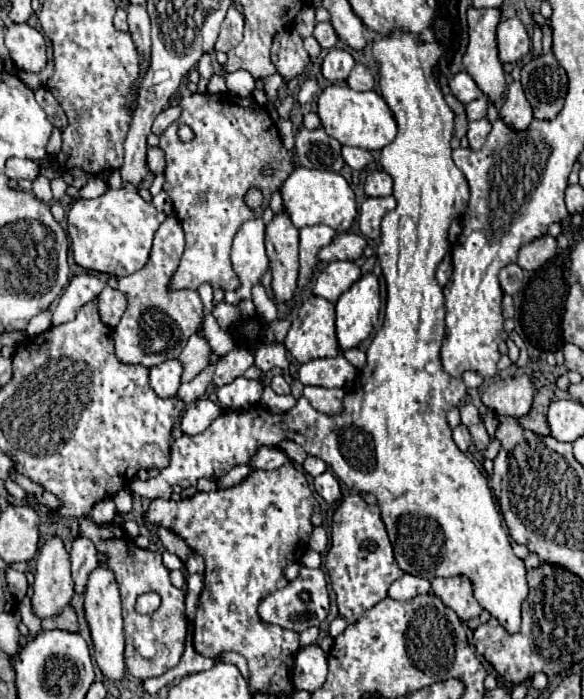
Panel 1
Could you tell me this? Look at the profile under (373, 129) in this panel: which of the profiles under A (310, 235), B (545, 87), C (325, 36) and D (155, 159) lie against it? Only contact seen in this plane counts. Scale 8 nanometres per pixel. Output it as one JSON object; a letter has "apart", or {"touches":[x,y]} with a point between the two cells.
{"A":"apart","B":"apart","C":"apart","D":"apart"}

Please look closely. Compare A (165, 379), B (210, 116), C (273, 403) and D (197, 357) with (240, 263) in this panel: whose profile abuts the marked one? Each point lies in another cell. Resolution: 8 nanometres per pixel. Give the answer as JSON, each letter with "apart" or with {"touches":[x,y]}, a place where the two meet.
{"A":"apart","B":{"touches":[230,255]},"C":"apart","D":"apart"}

